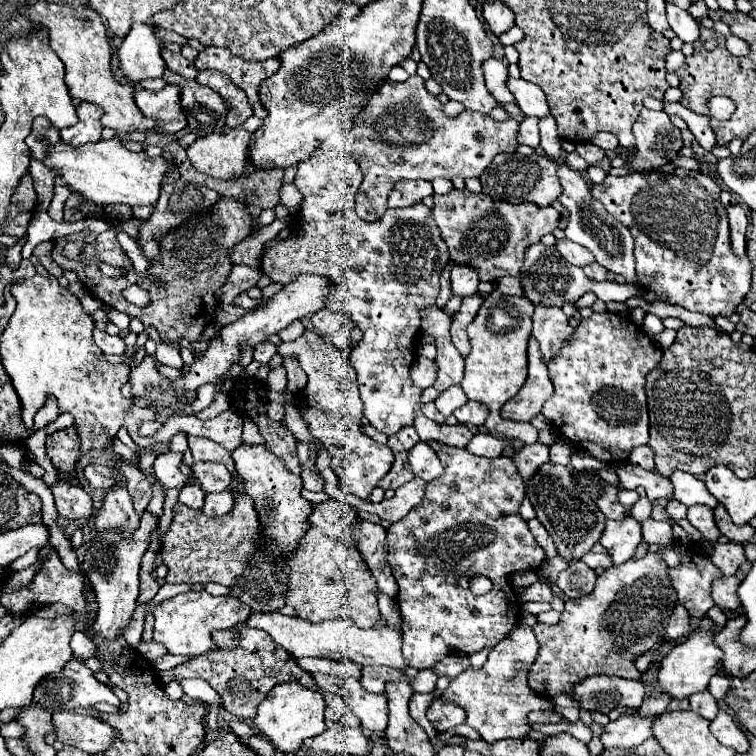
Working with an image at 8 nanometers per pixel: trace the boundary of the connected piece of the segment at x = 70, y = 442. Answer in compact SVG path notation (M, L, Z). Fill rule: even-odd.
M75 426L49 434L45 440L45 448L47 448L47 458L53 460L55 468L65 468L67 464L63 460L69 460L69 472L75 474L75 462L81 456Z

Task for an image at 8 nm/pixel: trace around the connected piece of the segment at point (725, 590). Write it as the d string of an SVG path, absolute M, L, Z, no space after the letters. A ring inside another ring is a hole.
M745 562L739 566L739 570L733 576L723 576L713 582L713 600L719 608L737 610L741 606L741 600L737 598L737 588L749 570L751 570L751 564Z

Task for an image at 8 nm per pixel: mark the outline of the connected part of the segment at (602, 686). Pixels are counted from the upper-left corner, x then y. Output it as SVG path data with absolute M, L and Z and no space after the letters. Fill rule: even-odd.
M591 676L575 686L575 700L583 710L597 710L609 714L619 706L639 708L645 698L645 688L639 680L625 680L617 676Z

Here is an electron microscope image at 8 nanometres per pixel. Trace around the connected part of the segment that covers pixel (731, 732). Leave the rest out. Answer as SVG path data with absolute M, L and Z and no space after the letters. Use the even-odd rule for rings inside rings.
M719 710L717 718L711 722L711 732L721 744L725 744L725 746L729 746L741 754L749 750L749 740L743 734L741 726L725 710Z

